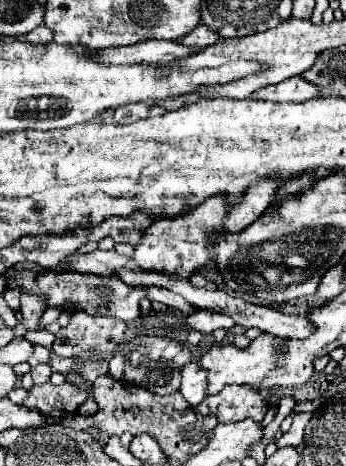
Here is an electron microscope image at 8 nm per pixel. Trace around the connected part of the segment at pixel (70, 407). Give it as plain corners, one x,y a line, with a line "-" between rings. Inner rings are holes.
46,382
42,386
34,386
32,390
28,390
24,406
36,408
42,414
50,416
72,416
84,400
86,392
78,390
70,382
64,382
60,386

